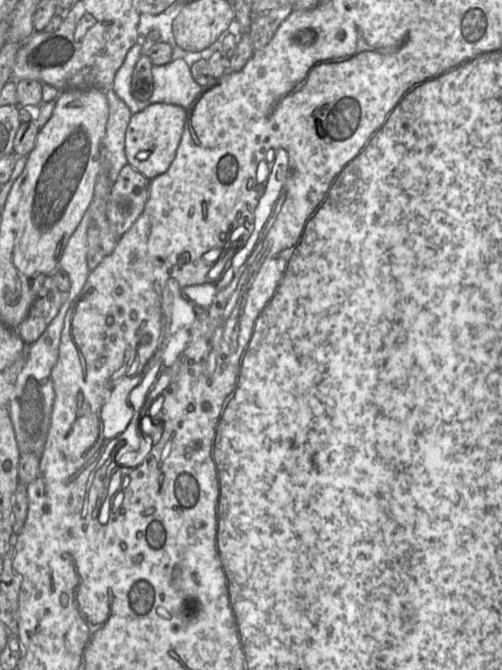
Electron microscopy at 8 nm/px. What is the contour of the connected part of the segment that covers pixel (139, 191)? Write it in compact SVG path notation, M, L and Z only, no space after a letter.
M126 164L112 184L106 216L118 236L122 236L142 214L150 192L150 182Z

